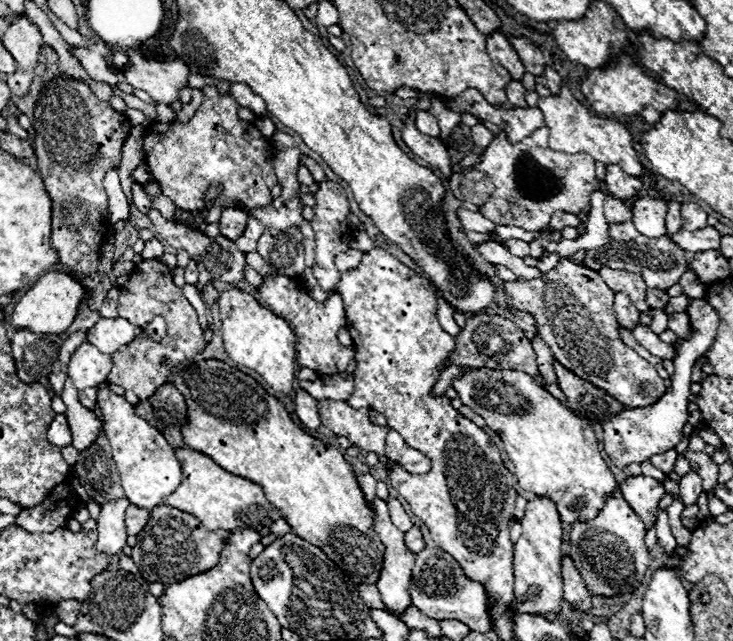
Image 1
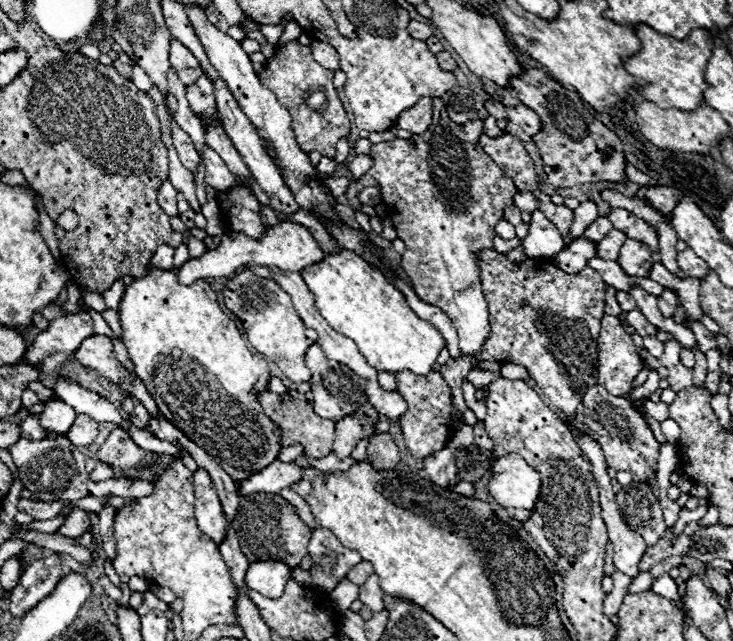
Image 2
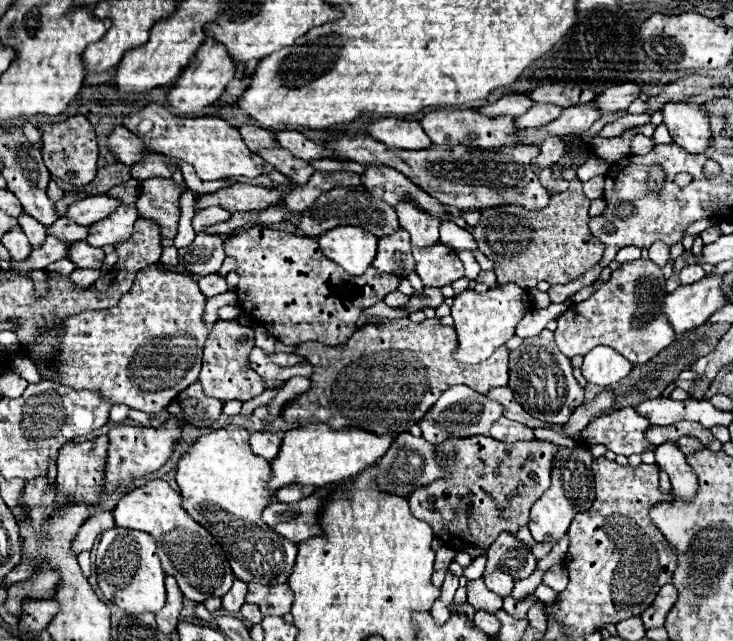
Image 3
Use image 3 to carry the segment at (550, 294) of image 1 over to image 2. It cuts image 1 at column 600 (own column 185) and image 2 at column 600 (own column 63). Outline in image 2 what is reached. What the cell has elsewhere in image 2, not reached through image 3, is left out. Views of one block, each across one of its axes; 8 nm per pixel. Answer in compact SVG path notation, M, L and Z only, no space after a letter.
M604 314L598 336L598 384L614 396L624 396L634 388L632 382L642 368L636 346L620 320Z

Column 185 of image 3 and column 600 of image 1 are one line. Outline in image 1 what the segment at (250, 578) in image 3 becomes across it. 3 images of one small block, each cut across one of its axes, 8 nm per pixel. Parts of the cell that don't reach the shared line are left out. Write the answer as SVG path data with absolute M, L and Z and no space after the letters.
M464 368L464 374L454 378L450 384L456 390L456 396L462 404L470 406L476 414L480 414L486 424L502 438L504 448L508 452L510 462L514 464L514 476L518 484L536 496L548 496L564 522L572 524L576 520L590 520L604 506L604 498L616 488L616 478L608 470L598 440L592 428L580 420L570 408L562 406L550 392L536 384L534 376L528 376L520 370L490 370L490 368Z

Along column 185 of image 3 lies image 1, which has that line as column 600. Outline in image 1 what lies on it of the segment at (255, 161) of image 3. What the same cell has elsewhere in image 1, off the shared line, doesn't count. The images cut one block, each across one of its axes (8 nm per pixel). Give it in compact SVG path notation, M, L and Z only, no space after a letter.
M562 84L560 92L556 96L546 96L546 98L538 98L538 108L544 112L544 122L550 128L550 148L552 150L560 150L560 152L586 152L590 154L594 160L602 162L602 164L618 164L626 174L640 178L644 166L640 164L638 152L632 148L632 136L630 132L616 120L610 118L598 118L594 112L590 112L588 108L582 106L582 102L578 102L570 88L566 84Z

